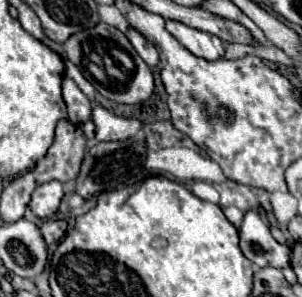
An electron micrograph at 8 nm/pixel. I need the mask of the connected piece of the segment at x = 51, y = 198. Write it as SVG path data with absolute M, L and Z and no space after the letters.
M52 180L48 184L38 186L32 192L32 198L30 198L30 210L32 210L32 214L38 220L42 220L42 218L54 218L54 214L58 212L62 196L64 196L64 186L60 182Z

